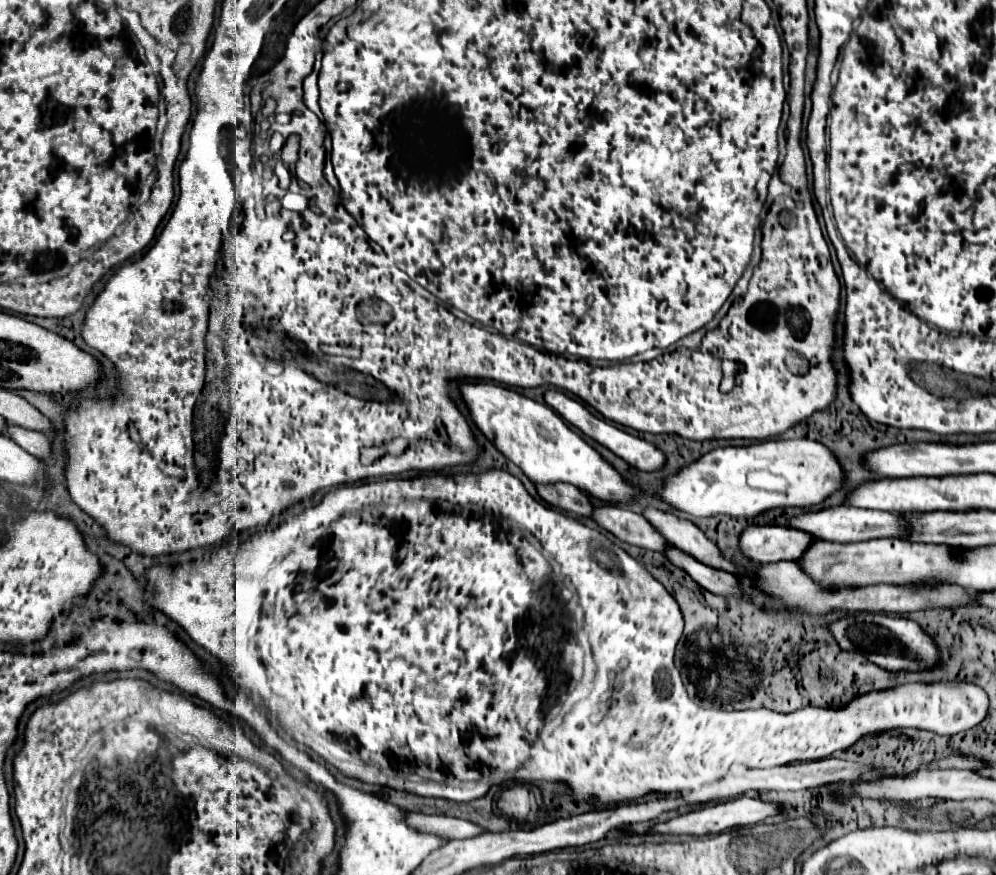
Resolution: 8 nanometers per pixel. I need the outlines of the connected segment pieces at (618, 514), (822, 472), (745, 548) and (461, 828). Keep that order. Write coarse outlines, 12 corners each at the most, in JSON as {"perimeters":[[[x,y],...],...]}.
{"perimeters":[[[596,504],[592,520],[622,542],[664,554],[664,536],[616,504]],[[820,442],[716,448],[654,490],[694,518],[814,506],[842,486]],[[748,526],[738,540],[758,564],[796,560],[812,542],[788,526]],[[408,812],[406,824],[444,840],[468,840],[486,830],[470,820]]]}

